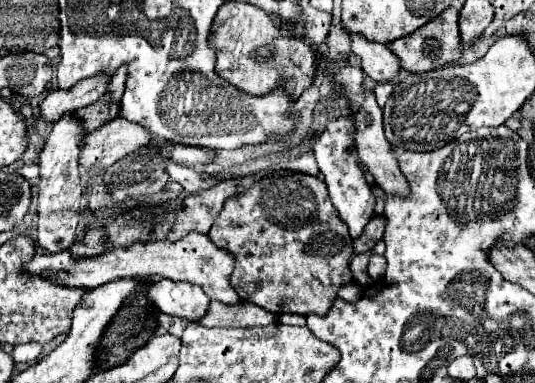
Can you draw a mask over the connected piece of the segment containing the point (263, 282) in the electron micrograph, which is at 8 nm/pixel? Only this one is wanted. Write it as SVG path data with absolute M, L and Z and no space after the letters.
M281 169L257 179L249 189L225 201L209 231L209 237L215 245L235 255L231 287L237 291L239 299L255 303L275 315L327 315L337 299L337 291L343 285L353 283L353 273L349 269L349 261L353 257L353 239L329 199L325 181L317 179L315 175Z

